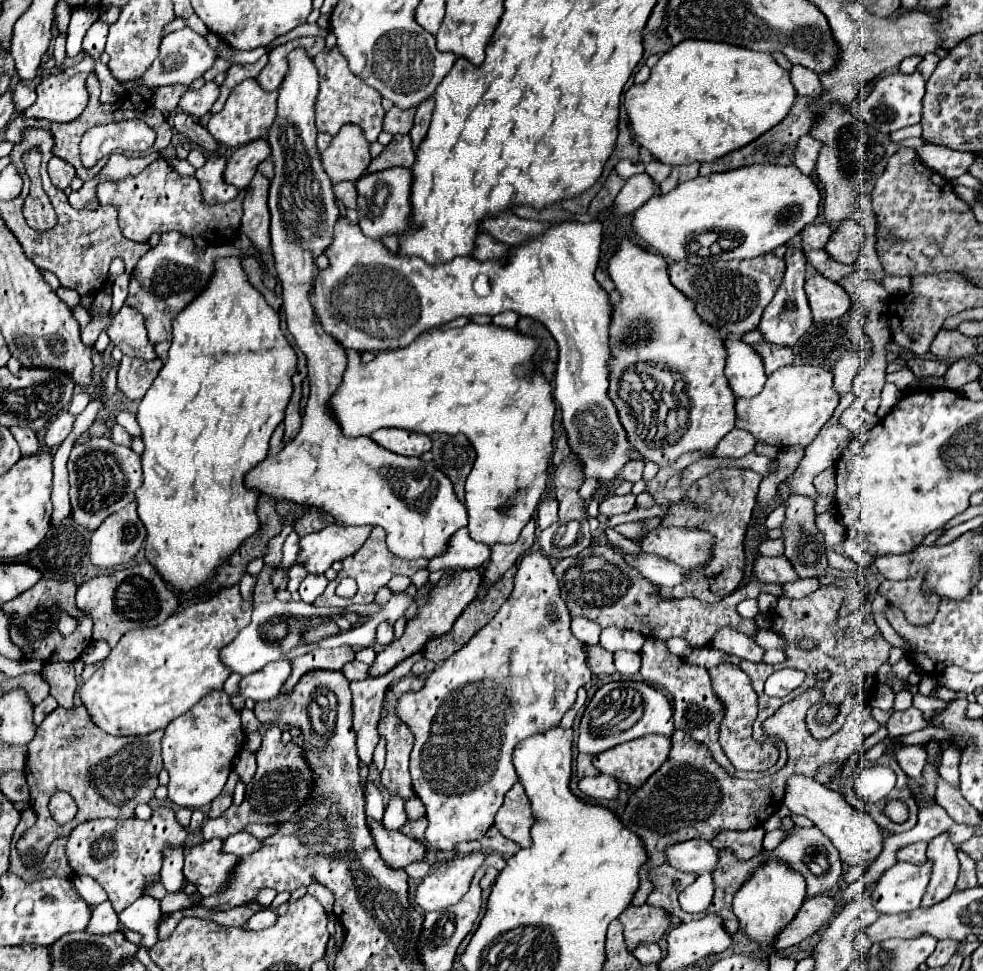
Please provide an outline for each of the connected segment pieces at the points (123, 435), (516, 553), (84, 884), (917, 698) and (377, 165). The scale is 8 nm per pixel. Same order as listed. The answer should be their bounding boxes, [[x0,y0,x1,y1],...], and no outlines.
[[111,424,131,446],[483,518,535,584],[72,876,108,907],[913,692,945,720],[367,134,415,172]]

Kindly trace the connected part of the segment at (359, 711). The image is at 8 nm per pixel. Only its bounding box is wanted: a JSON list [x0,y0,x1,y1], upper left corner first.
[351,652,425,764]

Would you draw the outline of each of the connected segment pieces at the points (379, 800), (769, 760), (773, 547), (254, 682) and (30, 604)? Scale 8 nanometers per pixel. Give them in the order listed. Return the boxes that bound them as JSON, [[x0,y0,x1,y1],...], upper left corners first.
[[363,780,385,820],[709,662,777,770],[759,538,784,556],[231,660,291,708],[1,578,93,662]]

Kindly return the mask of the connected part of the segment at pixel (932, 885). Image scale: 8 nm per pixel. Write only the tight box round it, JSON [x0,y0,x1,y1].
[921,832,959,907]

